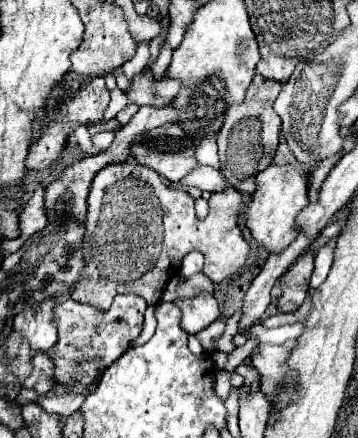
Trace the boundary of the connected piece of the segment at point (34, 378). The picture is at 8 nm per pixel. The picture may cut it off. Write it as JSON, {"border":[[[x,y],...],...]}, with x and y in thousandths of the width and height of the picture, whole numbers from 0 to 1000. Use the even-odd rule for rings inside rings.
{"border":[[[140,801],[101,806],[89,815],[89,852],[61,870],[61,879],[95,888],[106,902],[128,902],[134,893],[151,888],[145,847],[151,847],[151,829],[140,820]]]}

